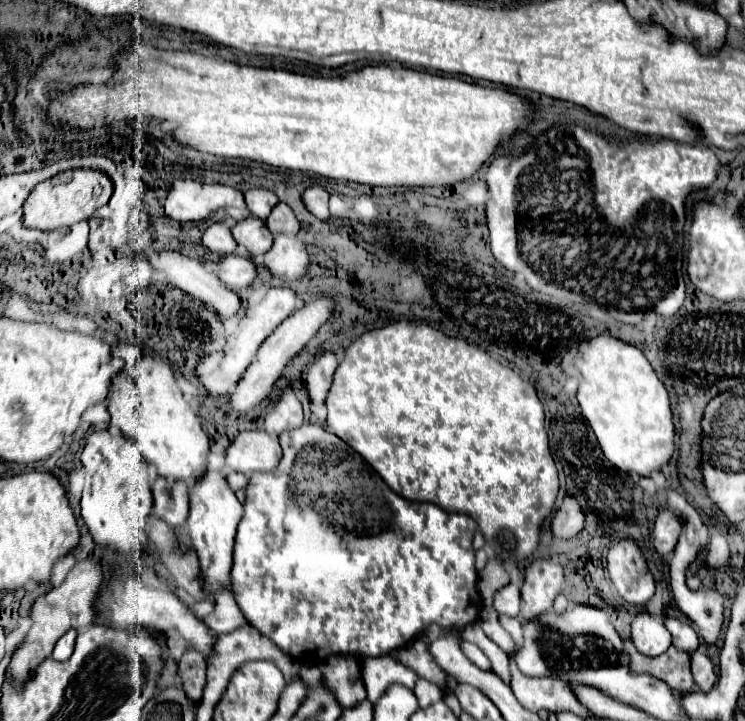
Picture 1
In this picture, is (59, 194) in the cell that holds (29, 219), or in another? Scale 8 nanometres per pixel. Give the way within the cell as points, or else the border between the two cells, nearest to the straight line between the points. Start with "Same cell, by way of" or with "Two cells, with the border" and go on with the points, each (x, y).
Same cell, by way of (59, 211)

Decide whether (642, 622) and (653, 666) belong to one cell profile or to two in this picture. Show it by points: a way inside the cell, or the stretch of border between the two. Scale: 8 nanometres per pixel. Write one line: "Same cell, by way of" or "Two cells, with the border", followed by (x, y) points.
Two cells, with the border (630, 638), (633, 641), (634, 647), (641, 654), (650, 657), (657, 657), (661, 654), (664, 654), (672, 645)

